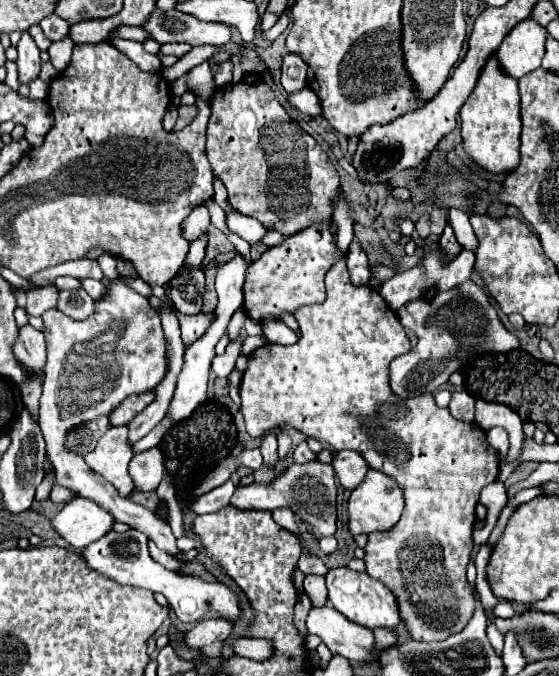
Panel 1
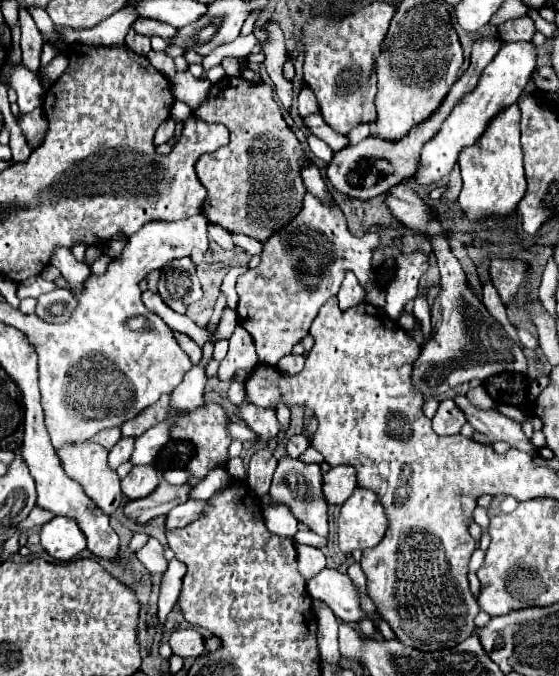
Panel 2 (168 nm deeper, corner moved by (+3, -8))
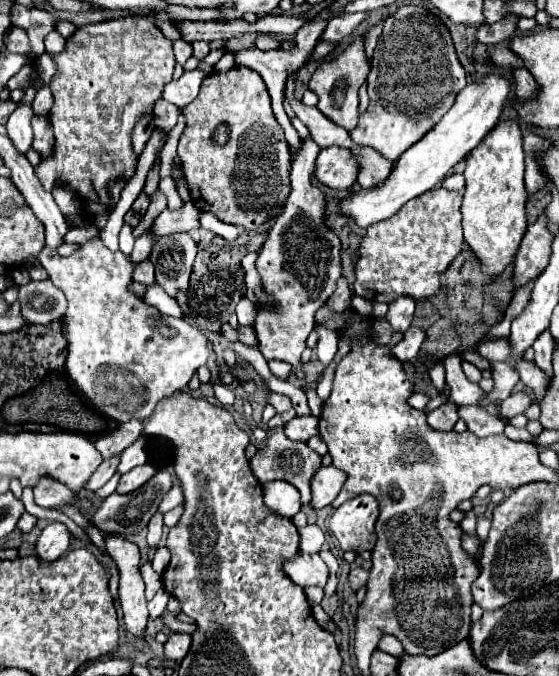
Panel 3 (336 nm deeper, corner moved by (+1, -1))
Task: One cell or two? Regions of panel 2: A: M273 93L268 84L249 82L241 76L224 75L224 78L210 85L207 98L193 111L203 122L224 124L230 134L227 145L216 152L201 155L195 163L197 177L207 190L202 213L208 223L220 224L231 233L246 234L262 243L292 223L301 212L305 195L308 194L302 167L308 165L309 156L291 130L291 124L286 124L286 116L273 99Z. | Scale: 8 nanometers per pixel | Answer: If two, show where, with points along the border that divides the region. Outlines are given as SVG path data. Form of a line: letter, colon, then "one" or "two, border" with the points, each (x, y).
A: one

